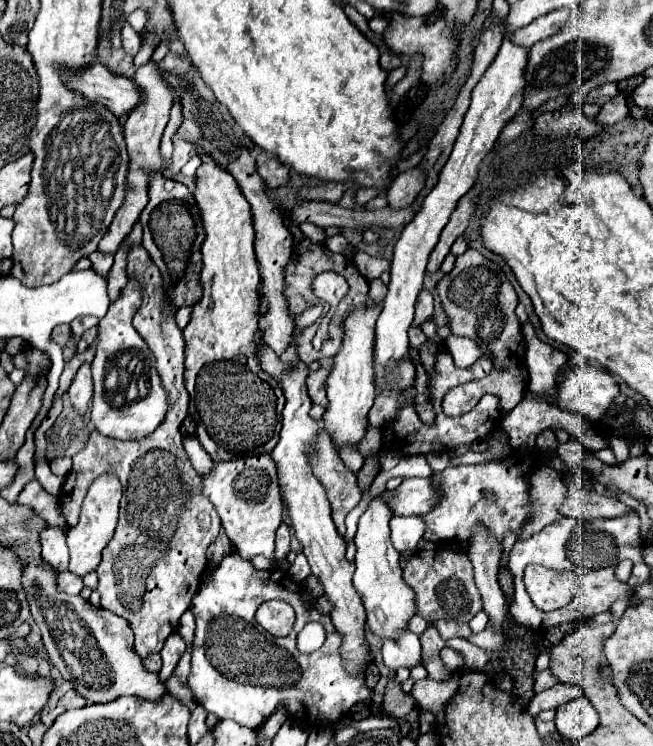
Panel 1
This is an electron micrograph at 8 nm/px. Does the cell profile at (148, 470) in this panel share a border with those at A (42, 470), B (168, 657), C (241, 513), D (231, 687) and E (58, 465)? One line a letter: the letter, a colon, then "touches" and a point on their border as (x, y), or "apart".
A: touches (61, 486)
B: touches (164, 641)
C: touches (210, 502)
D: touches (193, 597)
E: touches (70, 468)

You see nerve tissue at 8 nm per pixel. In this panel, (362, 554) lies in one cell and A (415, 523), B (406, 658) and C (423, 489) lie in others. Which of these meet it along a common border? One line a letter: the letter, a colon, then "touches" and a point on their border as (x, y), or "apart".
A: touches (390, 534)
B: touches (396, 636)
C: touches (387, 503)

